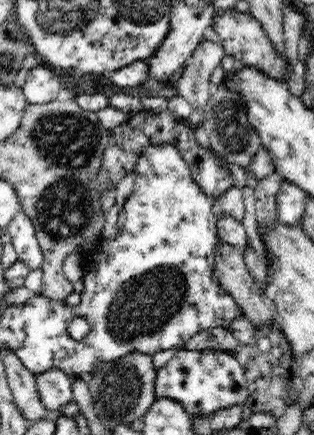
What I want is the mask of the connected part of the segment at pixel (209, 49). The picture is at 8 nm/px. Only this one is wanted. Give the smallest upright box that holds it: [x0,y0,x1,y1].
[178,41,226,127]

